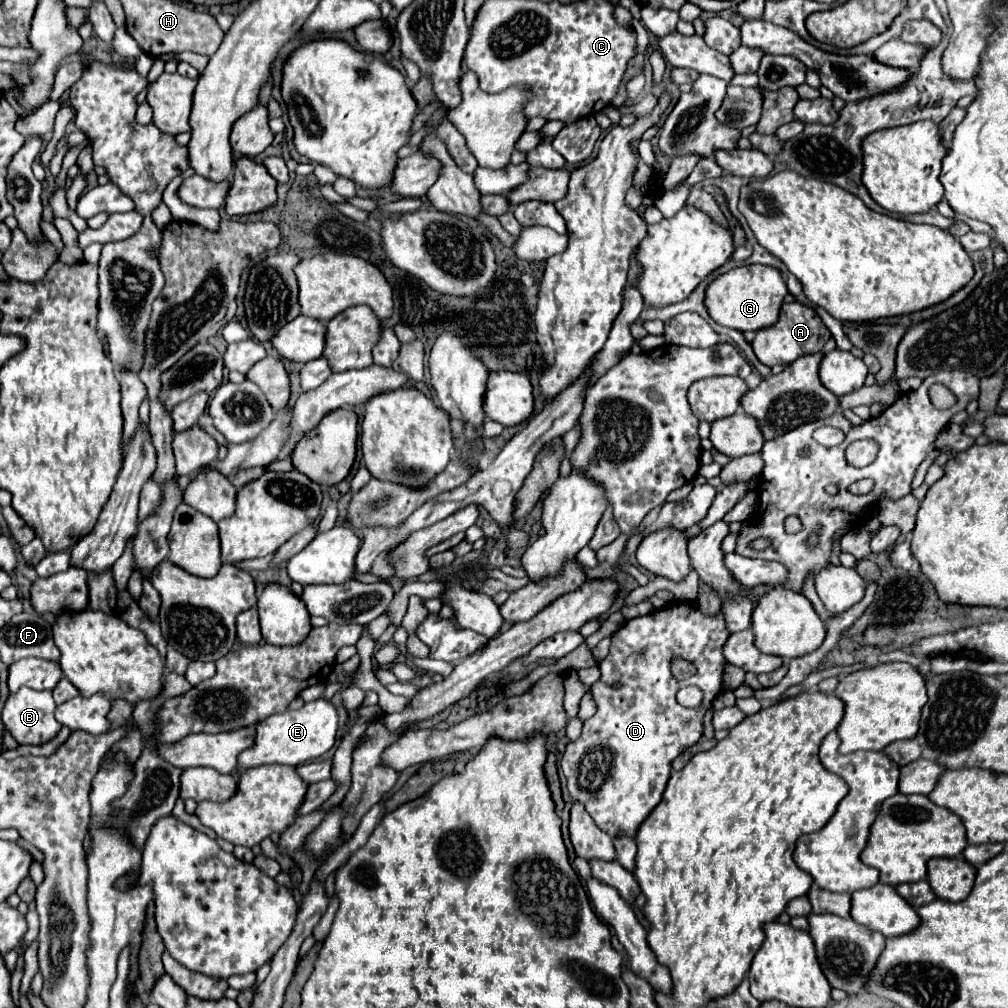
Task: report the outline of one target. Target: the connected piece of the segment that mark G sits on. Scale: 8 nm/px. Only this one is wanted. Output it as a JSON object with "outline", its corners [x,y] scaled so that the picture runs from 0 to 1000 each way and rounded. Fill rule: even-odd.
{"outline":[[[756,262],[732,264],[716,272],[702,284],[700,306],[706,317],[710,317],[714,323],[722,323],[734,329],[740,327],[750,329],[772,317],[772,310],[780,292],[782,292],[780,280],[776,278],[776,272],[770,266],[756,264]]]}

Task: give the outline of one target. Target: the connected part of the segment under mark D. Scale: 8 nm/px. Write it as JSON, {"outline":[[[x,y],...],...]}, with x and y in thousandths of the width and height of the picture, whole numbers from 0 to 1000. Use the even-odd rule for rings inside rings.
{"outline":[[[667,595],[665,599],[659,601],[659,605],[651,603],[643,611],[633,611],[619,617],[605,631],[607,635],[605,647],[593,661],[597,667],[597,673],[583,683],[583,687],[587,688],[587,694],[591,696],[591,708],[579,716],[575,732],[562,740],[562,746],[558,752],[558,764],[563,774],[565,790],[577,796],[583,808],[589,812],[589,815],[605,829],[611,829],[615,825],[623,829],[631,827],[631,821],[641,813],[641,810],[657,794],[661,776],[667,766],[667,754],[679,742],[694,734],[696,724],[698,724],[696,712],[700,704],[704,702],[706,694],[716,687],[716,671],[718,671],[718,659],[720,659],[716,641],[722,635],[722,631],[724,627],[720,625],[718,607],[714,605],[708,611],[698,609],[687,595]],[[667,653],[679,653],[687,657],[692,663],[692,667],[679,677],[673,677],[665,669]],[[607,677],[617,677],[617,681],[609,685],[605,681]],[[679,681],[692,681],[698,687],[698,696],[692,702],[679,702],[671,696],[671,687]]]}

